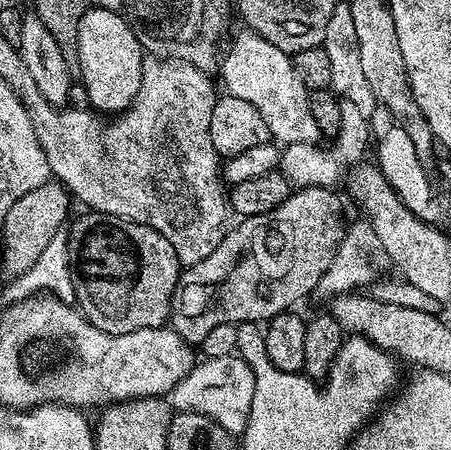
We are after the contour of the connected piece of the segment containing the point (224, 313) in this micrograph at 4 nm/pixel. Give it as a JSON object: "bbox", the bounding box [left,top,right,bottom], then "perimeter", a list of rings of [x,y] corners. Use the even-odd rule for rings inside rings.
{"bbox":[171,188,347,346],"perimeter":[[[298,188],[290,191],[289,196],[280,204],[262,216],[247,216],[228,229],[225,236],[203,258],[203,262],[188,265],[178,278],[175,295],[175,319],[171,327],[191,346],[200,346],[203,338],[220,324],[234,322],[268,322],[280,312],[288,312],[305,295],[313,294],[316,284],[331,260],[335,258],[337,247],[347,231],[345,212],[341,209],[341,200],[332,188]]]}

